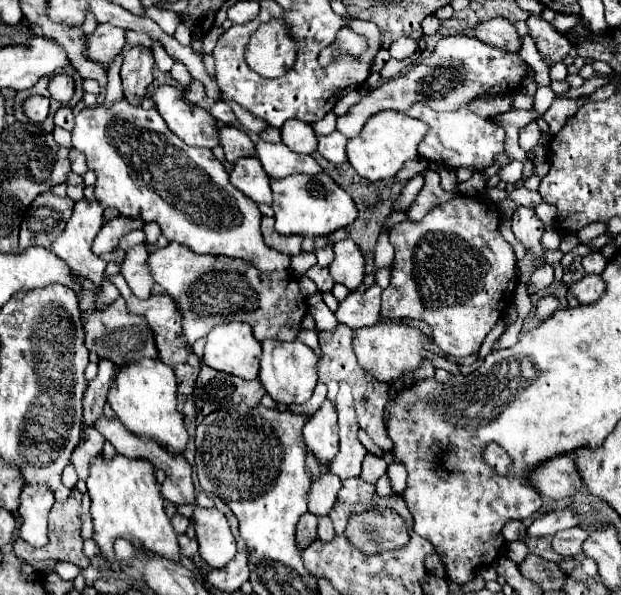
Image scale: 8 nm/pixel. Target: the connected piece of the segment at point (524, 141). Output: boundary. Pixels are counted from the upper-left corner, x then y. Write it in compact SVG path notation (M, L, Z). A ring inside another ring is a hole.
M529 123L519 131L519 145L525 153L531 153L539 145L539 139L541 139L541 129L537 127L537 123Z

